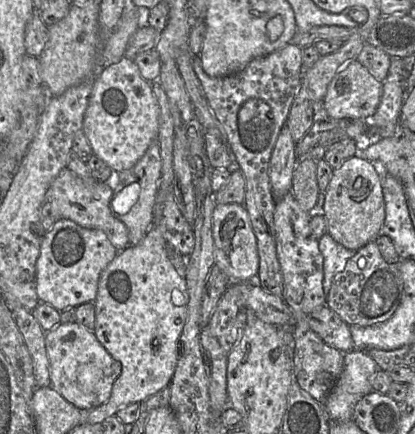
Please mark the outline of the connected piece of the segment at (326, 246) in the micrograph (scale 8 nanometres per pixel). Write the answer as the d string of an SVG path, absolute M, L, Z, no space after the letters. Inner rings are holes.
M329 234L324 235L318 242L324 261L323 291L325 296L328 296L334 276L344 269L347 261L356 251L337 243Z

